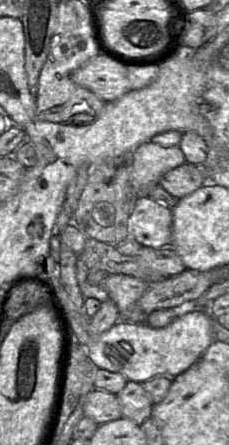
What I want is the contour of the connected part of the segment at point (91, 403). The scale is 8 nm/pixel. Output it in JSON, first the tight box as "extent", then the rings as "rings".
{"extent":[84,389,123,425],"rings":[[[94,389],[85,399],[84,416],[102,425],[123,417],[117,395]]]}

